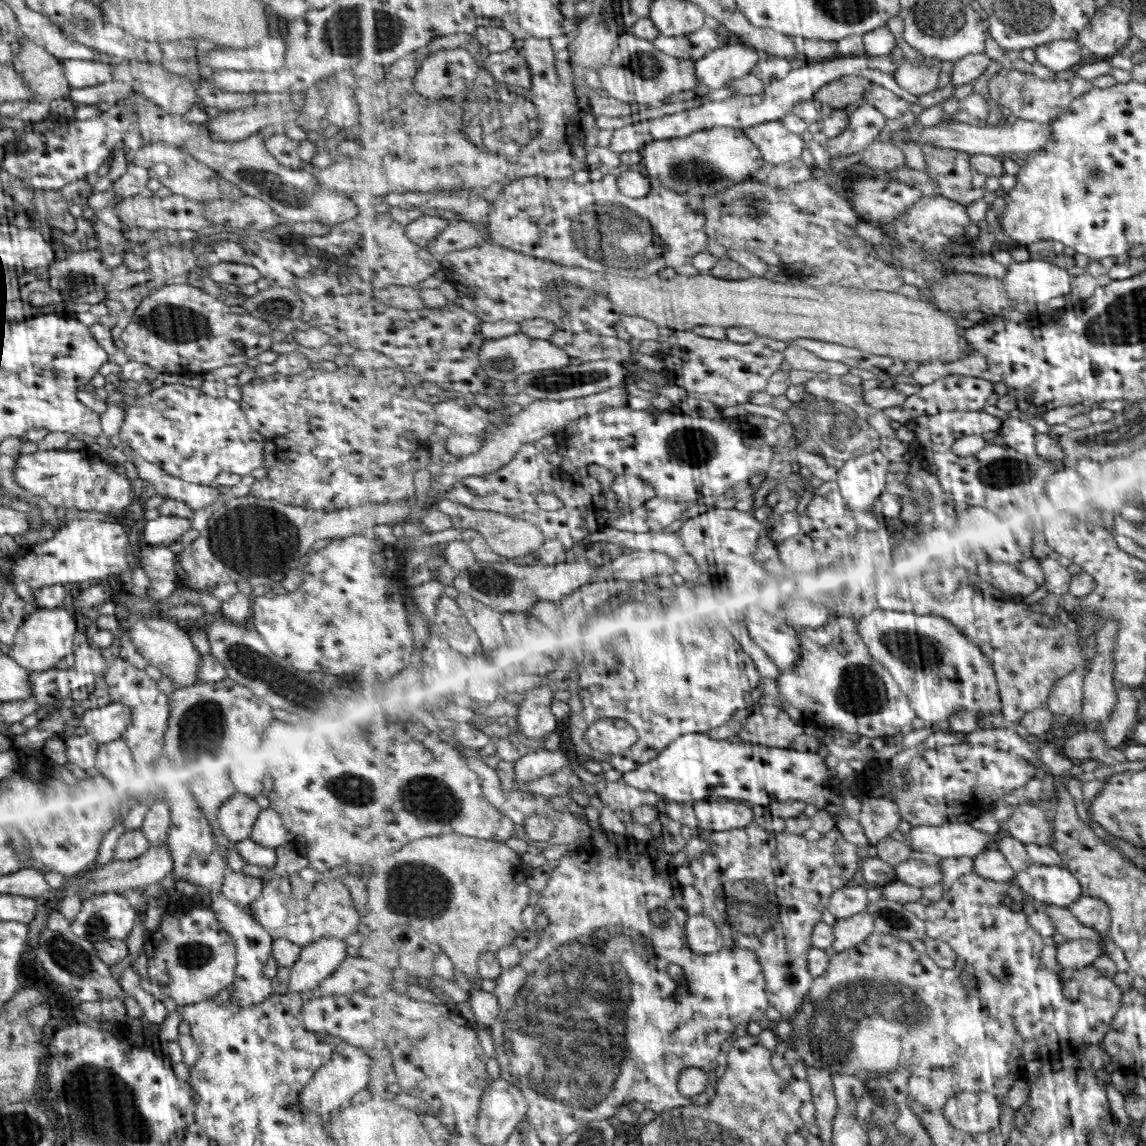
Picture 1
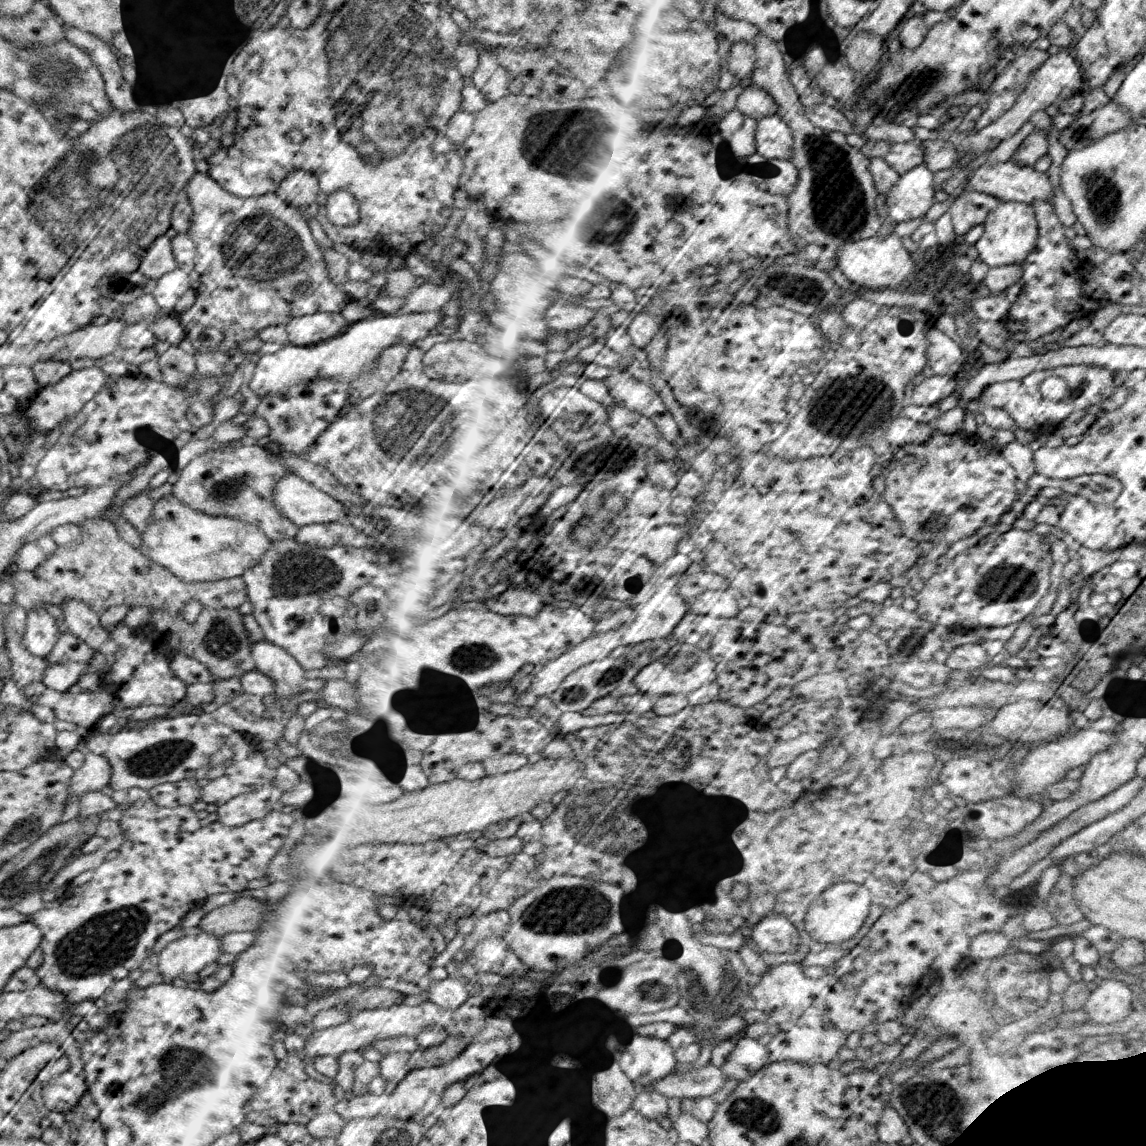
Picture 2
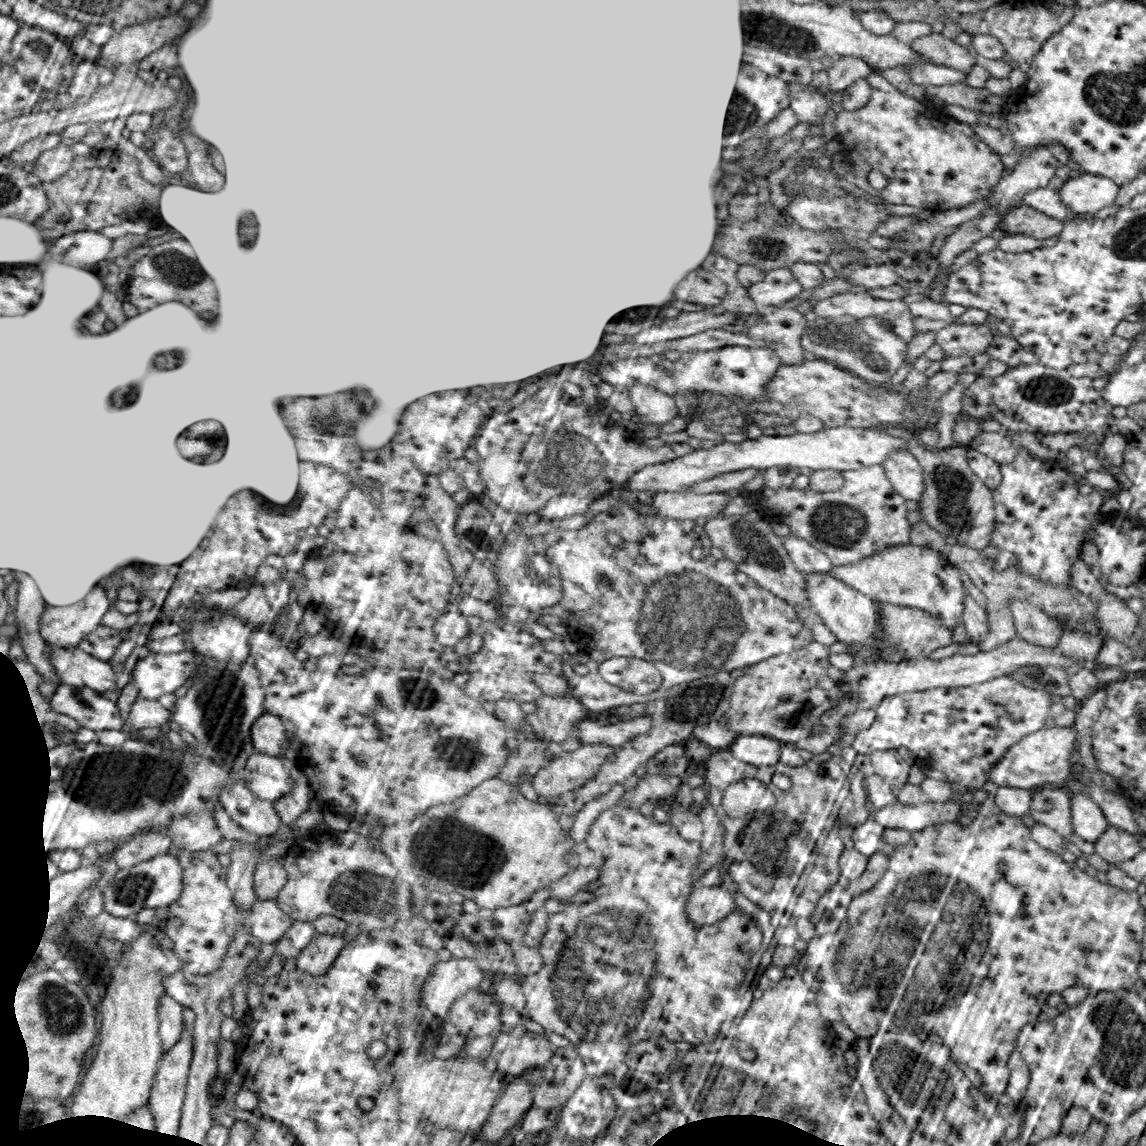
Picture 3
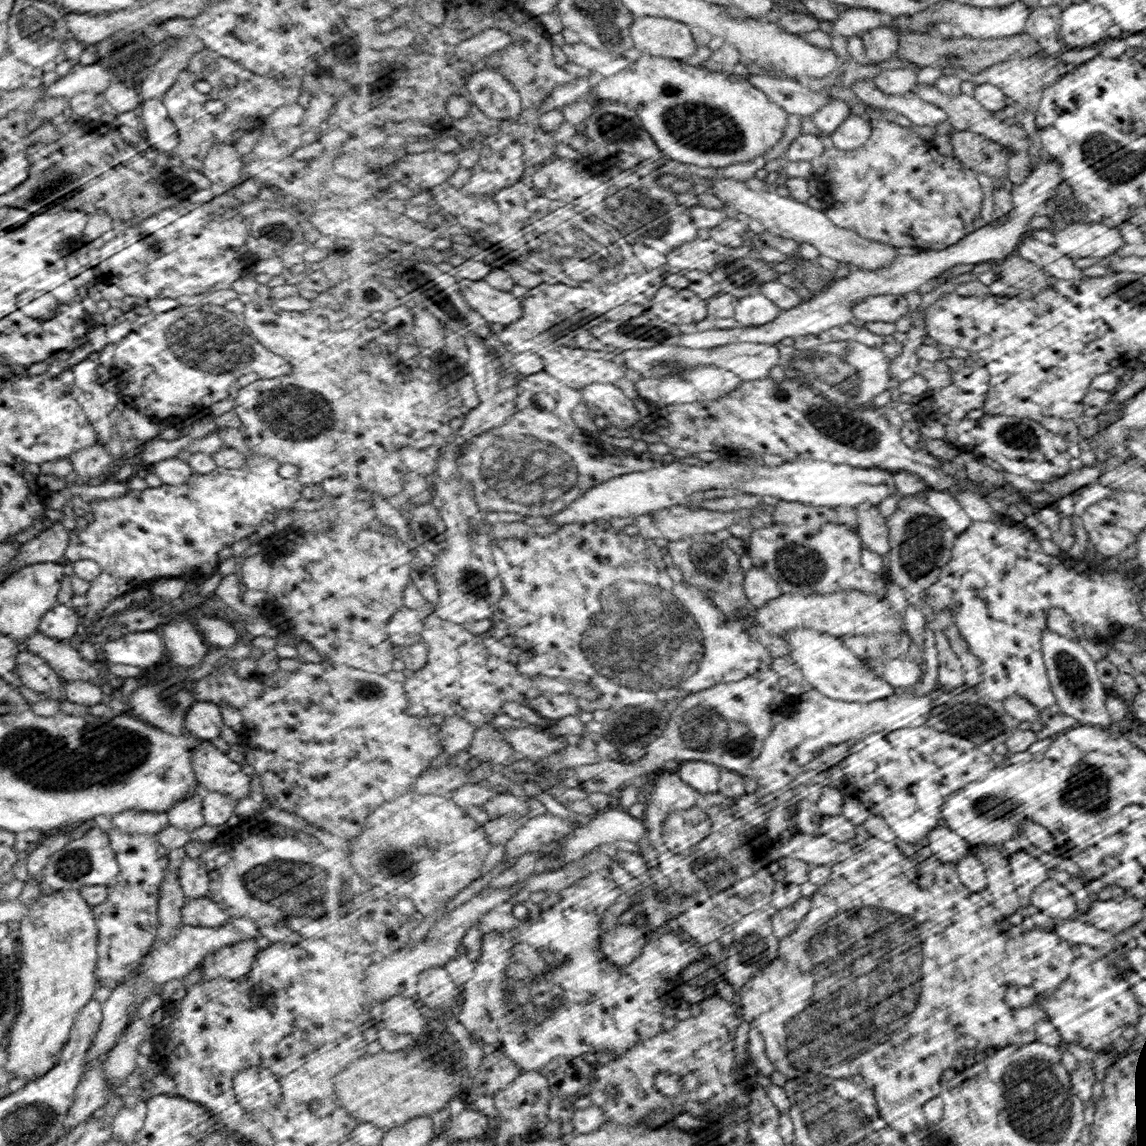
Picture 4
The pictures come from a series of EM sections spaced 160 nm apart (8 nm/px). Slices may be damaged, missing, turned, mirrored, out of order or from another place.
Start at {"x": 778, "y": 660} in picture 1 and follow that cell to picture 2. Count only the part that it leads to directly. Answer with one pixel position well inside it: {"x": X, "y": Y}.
{"x": 298, "y": 501}

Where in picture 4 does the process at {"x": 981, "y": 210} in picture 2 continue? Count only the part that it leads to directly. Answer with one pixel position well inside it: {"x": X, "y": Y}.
{"x": 59, "y": 623}

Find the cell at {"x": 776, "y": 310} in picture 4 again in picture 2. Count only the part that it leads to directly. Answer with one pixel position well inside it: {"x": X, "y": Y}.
{"x": 478, "y": 735}

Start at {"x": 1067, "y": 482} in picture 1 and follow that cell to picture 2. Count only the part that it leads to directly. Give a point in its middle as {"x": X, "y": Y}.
{"x": 91, "y": 777}

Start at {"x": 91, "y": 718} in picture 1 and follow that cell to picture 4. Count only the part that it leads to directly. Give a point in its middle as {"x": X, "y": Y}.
{"x": 142, "y": 649}

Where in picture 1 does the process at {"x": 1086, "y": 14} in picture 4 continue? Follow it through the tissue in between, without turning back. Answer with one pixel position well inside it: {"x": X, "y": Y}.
{"x": 1064, "y": 56}

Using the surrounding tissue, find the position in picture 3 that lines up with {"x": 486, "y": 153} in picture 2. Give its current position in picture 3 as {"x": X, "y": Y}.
{"x": 530, "y": 862}

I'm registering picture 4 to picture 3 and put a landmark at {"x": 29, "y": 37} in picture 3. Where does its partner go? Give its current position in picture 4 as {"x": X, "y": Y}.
{"x": 26, "y": 6}

